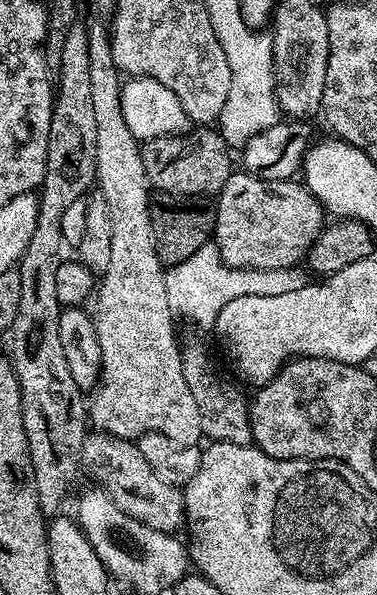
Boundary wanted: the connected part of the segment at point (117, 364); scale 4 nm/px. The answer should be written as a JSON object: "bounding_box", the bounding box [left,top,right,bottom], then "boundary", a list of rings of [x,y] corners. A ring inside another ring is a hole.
{"bounding_box":[87,18,203,446],"boundary":[[[93,18],[93,21],[88,21],[87,31],[89,33],[89,65],[91,66],[91,99],[95,101],[95,162],[97,163],[97,178],[95,181],[96,187],[101,187],[100,195],[103,197],[109,217],[111,218],[111,262],[107,266],[105,272],[100,273],[99,287],[95,292],[95,301],[97,300],[97,312],[95,311],[95,323],[97,325],[97,337],[99,338],[99,350],[101,351],[101,378],[95,391],[92,393],[91,399],[87,404],[87,416],[91,421],[92,427],[98,432],[106,432],[119,439],[125,439],[136,442],[141,436],[148,432],[158,432],[166,435],[167,438],[174,441],[180,446],[190,446],[189,444],[197,444],[203,440],[203,435],[200,428],[199,407],[195,404],[195,397],[191,394],[191,389],[187,386],[187,381],[183,376],[182,345],[177,345],[177,336],[173,333],[173,320],[175,321],[175,313],[169,306],[167,298],[167,286],[165,285],[166,269],[163,267],[161,260],[157,257],[155,250],[155,234],[151,226],[151,218],[149,210],[151,207],[151,199],[149,200],[149,192],[151,193],[151,185],[145,167],[143,166],[143,158],[141,150],[143,147],[142,141],[135,138],[135,134],[131,134],[129,129],[129,121],[123,118],[123,110],[121,109],[121,86],[123,83],[122,73],[119,71],[115,58],[113,57],[113,46],[111,43],[110,31],[101,24],[102,21]]]}

